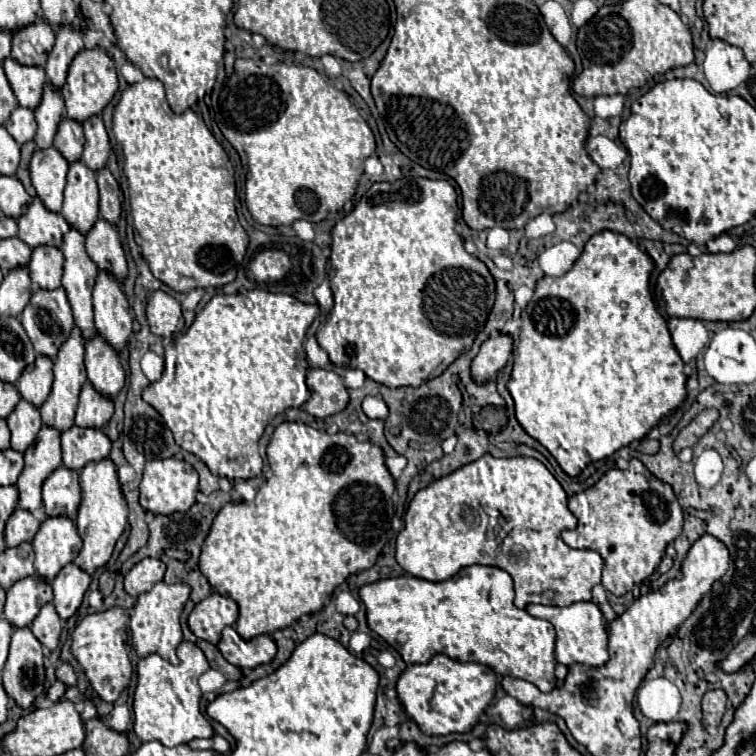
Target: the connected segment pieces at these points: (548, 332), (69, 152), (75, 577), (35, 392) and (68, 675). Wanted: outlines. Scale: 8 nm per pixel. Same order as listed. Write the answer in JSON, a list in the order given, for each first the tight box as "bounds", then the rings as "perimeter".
[{"bounds":[507,231,687,477],"perimeter":[[[599,231],[585,243],[581,257],[565,275],[537,281],[535,293],[521,313],[521,333],[515,347],[513,373],[507,383],[515,401],[515,417],[557,459],[569,477],[581,473],[587,465],[583,463],[587,455],[599,461],[643,439],[687,395],[683,361],[675,353],[667,323],[657,313],[649,293],[651,269],[653,259],[625,235]]]},{"bounds":[53,117,83,161],"perimeter":[[[63,117],[59,123],[59,129],[55,133],[55,143],[53,143],[67,161],[77,161],[81,157],[83,151],[83,129],[81,123],[71,119],[71,117]]]},{"bounds":[53,563,91,619],"perimeter":[[[75,563],[65,565],[53,579],[53,605],[61,619],[69,619],[83,601],[83,595],[91,583],[91,577]]]},{"bounds":[15,355,53,405],"perimeter":[[[37,355],[35,363],[29,365],[19,381],[15,383],[21,397],[27,399],[33,405],[41,405],[47,399],[47,393],[51,391],[51,381],[53,381],[53,373],[51,373],[51,365],[53,361],[45,355]]]},{"bounds":[55,663,77,687],"perimeter":[[[61,663],[61,665],[57,667],[55,675],[57,675],[57,679],[59,679],[61,683],[65,683],[65,687],[73,687],[73,685],[75,685],[75,679],[77,679],[77,677],[75,677],[75,673],[73,673],[71,665]]]}]

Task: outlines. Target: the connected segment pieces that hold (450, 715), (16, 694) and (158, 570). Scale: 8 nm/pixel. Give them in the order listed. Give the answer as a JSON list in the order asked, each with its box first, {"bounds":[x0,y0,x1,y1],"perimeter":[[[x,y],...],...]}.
[{"bounds":[397,653,495,735],"perimeter":[[[437,653],[427,665],[409,665],[401,673],[397,681],[397,697],[401,707],[409,717],[413,717],[425,735],[449,735],[471,731],[479,715],[491,703],[495,685],[495,673],[489,667],[479,663],[461,663]]]},{"bounds":[3,627,43,707],"perimeter":[[[29,627],[13,631],[9,657],[3,667],[3,687],[21,705],[29,707],[43,691],[43,647]]]},{"bounds":[125,559,165,597],"perimeter":[[[143,559],[139,561],[127,575],[125,575],[125,591],[131,597],[139,597],[141,593],[147,593],[155,583],[163,581],[165,565],[159,559]]]}]

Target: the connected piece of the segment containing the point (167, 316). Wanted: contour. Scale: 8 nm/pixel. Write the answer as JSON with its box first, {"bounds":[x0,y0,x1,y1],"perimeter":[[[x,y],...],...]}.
{"bounds":[145,291,183,337],"perimeter":[[[155,291],[145,309],[145,317],[149,323],[149,329],[153,335],[159,337],[171,337],[183,329],[183,315],[181,305],[169,297],[165,291]]]}

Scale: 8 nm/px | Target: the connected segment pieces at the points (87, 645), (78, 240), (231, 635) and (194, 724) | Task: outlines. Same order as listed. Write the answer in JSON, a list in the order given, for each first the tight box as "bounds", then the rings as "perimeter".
[{"bounds":[71,607,133,703],"perimeter":[[[113,607],[103,613],[87,615],[71,633],[71,655],[81,665],[95,695],[99,695],[107,703],[113,703],[119,697],[119,693],[129,685],[131,671],[133,671],[125,649],[127,621],[129,619],[125,617],[125,611]]]},{"bounds":[61,227,97,341],"perimeter":[[[75,227],[69,229],[69,233],[63,235],[61,251],[65,255],[65,267],[63,267],[63,287],[67,291],[75,325],[81,327],[85,341],[95,333],[93,323],[93,301],[91,291],[97,277],[97,265],[89,257],[85,249],[85,237]]]},{"bounds":[217,627,275,667],"perimeter":[[[233,627],[223,629],[221,641],[217,643],[221,655],[235,667],[257,667],[261,663],[269,663],[275,657],[275,641],[267,635],[259,635],[251,640],[241,639]]]},{"bounds":[133,641,213,747],"perimeter":[[[183,641],[179,645],[179,665],[171,665],[159,655],[143,657],[137,665],[137,687],[133,695],[133,713],[135,713],[135,735],[141,741],[161,741],[165,747],[175,747],[189,743],[197,737],[213,737],[213,727],[199,711],[201,689],[197,679],[209,669],[203,651]]]}]

